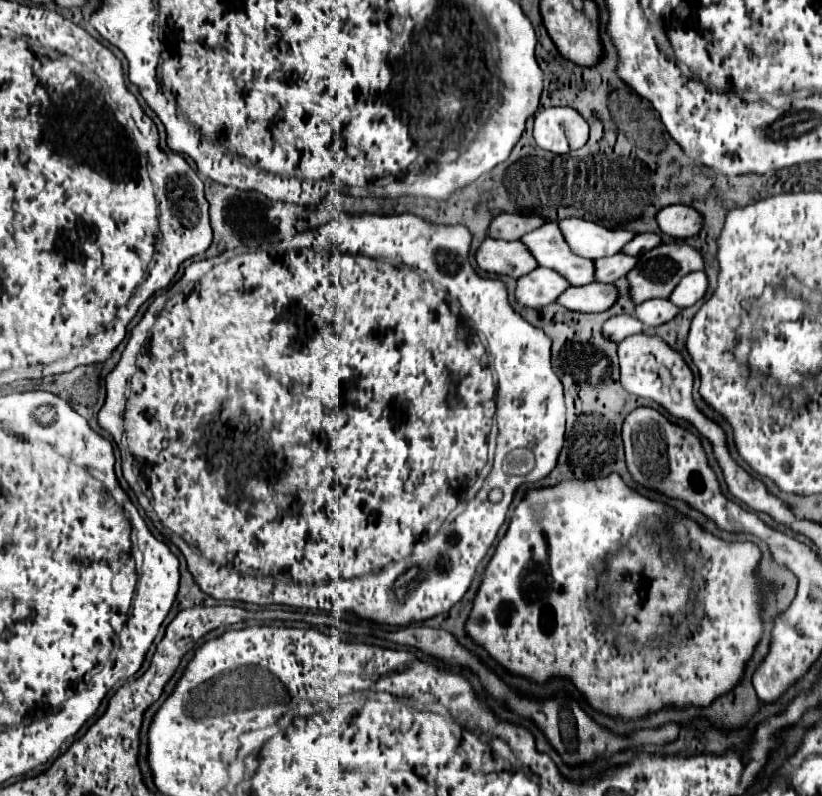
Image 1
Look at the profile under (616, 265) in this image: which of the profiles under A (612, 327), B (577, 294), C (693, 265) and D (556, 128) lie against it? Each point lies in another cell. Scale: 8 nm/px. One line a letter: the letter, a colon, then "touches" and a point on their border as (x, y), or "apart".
A: apart
B: touches (603, 282)
C: touches (634, 266)
D: apart

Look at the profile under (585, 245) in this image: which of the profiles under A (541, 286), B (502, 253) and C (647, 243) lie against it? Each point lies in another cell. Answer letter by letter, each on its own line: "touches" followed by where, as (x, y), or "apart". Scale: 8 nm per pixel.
A: apart
B: apart
C: touches (627, 243)

